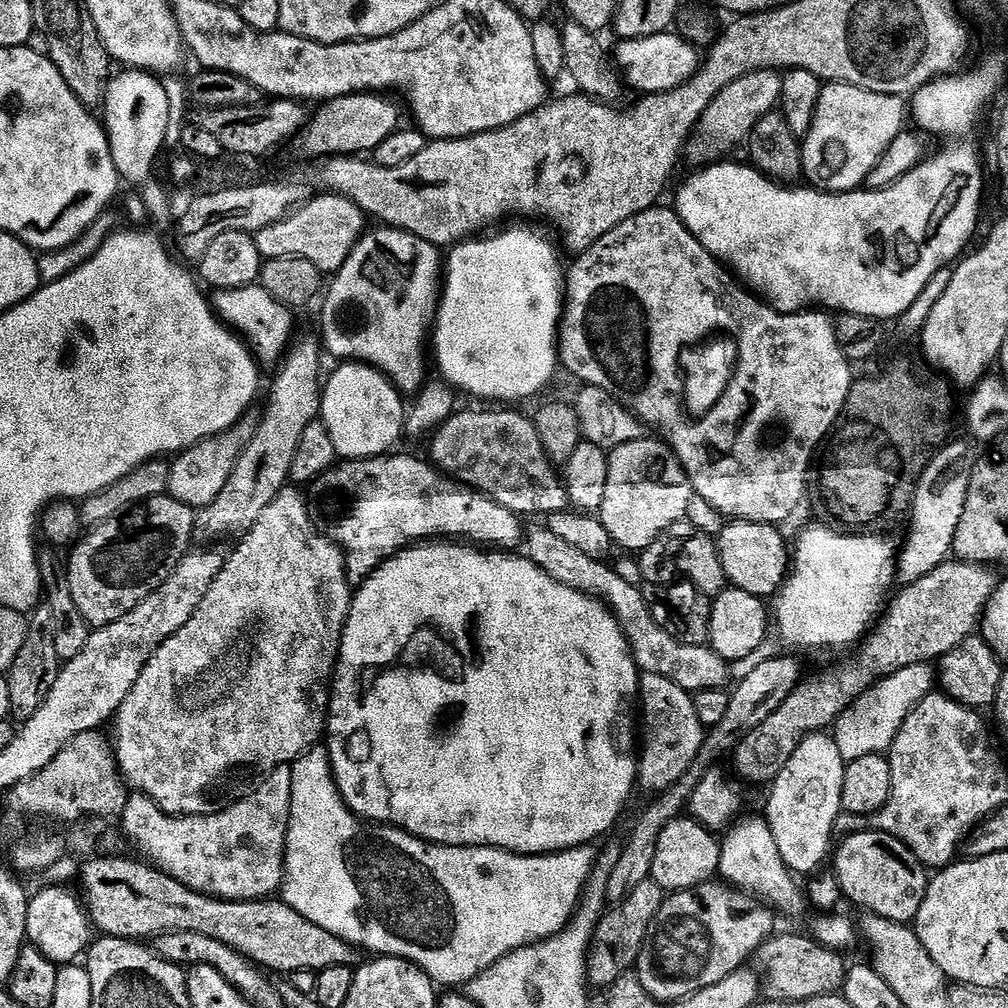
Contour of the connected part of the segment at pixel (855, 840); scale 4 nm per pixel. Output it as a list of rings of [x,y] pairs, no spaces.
[[[867,831],[846,837],[840,849],[835,849],[834,875],[840,884],[843,899],[865,908],[865,913],[881,916],[890,922],[911,925],[926,898],[929,873],[901,840],[885,832]]]

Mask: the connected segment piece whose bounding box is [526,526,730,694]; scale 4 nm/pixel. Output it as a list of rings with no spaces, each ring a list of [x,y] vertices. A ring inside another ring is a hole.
[[[546,526],[529,527],[526,532],[526,548],[527,544],[528,559],[533,560],[546,574],[550,574],[550,578],[562,582],[562,586],[570,586],[587,596],[594,596],[608,605],[615,614],[624,637],[628,639],[632,656],[641,673],[662,674],[662,678],[678,682],[682,690],[693,694],[727,685],[729,661],[722,659],[710,646],[685,644],[666,634],[666,630],[662,630],[662,626],[654,622],[654,614],[650,614],[643,591],[637,585],[626,582],[626,578],[622,578],[622,574],[618,574],[611,563],[590,558],[575,546],[564,544],[562,538],[558,538],[558,534],[554,534]]]

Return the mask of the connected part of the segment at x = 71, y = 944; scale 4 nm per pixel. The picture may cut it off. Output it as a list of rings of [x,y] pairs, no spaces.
[[[44,888],[37,896],[35,893],[28,902],[27,939],[57,966],[71,965],[79,961],[94,940],[94,925],[87,907],[83,899],[73,892],[67,892],[64,888]]]

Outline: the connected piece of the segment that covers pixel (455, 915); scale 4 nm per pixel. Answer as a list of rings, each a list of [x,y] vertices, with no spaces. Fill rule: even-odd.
[[[317,746],[311,752],[305,752],[291,765],[291,769],[292,813],[288,823],[288,846],[284,851],[282,899],[291,908],[298,910],[302,918],[310,918],[314,926],[322,926],[322,930],[330,930],[330,934],[342,938],[347,944],[355,944],[357,949],[369,948],[372,954],[398,956],[412,964],[417,964],[437,986],[443,986],[443,984],[467,986],[476,976],[483,974],[503,956],[519,948],[539,944],[541,940],[550,939],[551,936],[557,935],[572,923],[587,880],[595,866],[597,853],[591,847],[571,848],[565,852],[550,852],[546,856],[523,856],[501,848],[455,848],[449,844],[430,844],[426,840],[421,840],[419,836],[411,836],[410,833],[391,826],[368,826],[365,827],[368,829],[365,830],[364,836],[360,836],[362,821],[350,811],[340,796],[340,791],[336,788],[336,779],[332,776],[332,764],[328,761],[328,753],[323,747]]]

